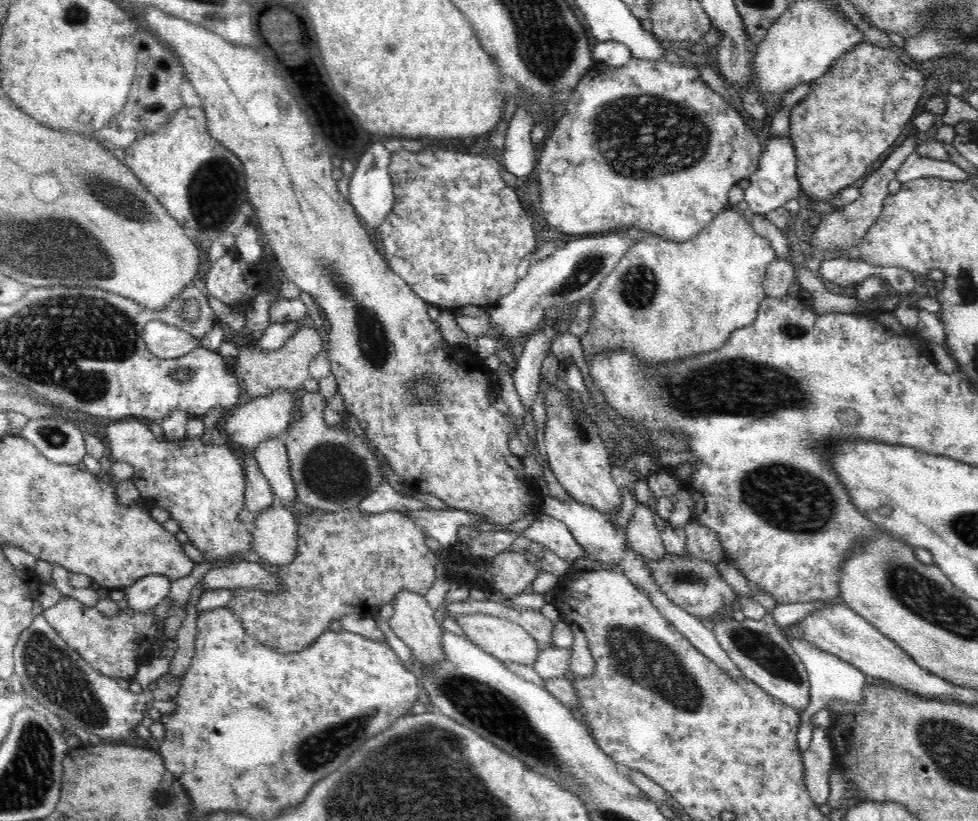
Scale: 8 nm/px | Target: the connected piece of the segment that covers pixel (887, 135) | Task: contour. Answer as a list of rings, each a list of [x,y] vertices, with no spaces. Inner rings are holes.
[[[865,41],[838,58],[824,76],[814,80],[808,96],[790,110],[789,134],[796,153],[797,179],[804,194],[812,202],[824,204],[860,180],[868,168],[894,146],[904,126],[915,116],[924,83],[919,68],[903,60],[896,51]]]

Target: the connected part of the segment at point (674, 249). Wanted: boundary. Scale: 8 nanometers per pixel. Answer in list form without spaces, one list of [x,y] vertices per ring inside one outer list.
[[[728,208],[720,211],[712,219],[712,222],[705,226],[695,238],[685,240],[684,242],[675,242],[658,235],[650,235],[647,238],[643,238],[628,252],[620,258],[618,266],[612,270],[604,280],[598,285],[598,288],[590,296],[595,304],[595,315],[592,317],[591,323],[587,333],[580,337],[582,351],[584,352],[584,358],[593,357],[597,355],[596,352],[600,350],[612,350],[612,348],[632,348],[636,350],[636,354],[640,358],[644,358],[648,364],[656,364],[656,362],[662,362],[662,360],[674,360],[674,358],[680,358],[680,356],[688,356],[688,354],[702,354],[708,351],[713,351],[724,346],[724,343],[731,337],[733,330],[750,326],[758,314],[760,304],[767,294],[763,289],[764,277],[768,268],[768,265],[775,259],[774,247],[768,238],[760,236],[754,230],[753,224],[750,223],[746,218],[736,212],[735,208]]]

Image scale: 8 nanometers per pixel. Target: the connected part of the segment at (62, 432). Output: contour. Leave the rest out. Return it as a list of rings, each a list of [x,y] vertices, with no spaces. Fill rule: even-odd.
[[[48,418],[30,420],[21,435],[47,460],[82,466],[84,456],[87,454],[86,441],[84,433],[74,425]]]

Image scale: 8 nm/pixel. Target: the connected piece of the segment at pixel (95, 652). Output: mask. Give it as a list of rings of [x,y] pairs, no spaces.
[[[64,597],[43,614],[48,625],[62,637],[65,644],[76,650],[95,670],[114,680],[135,680],[138,668],[151,660],[151,648],[160,632],[156,629],[153,610],[136,612],[128,607],[125,611],[118,610],[114,618],[108,618],[95,606],[83,605],[73,597]]]

